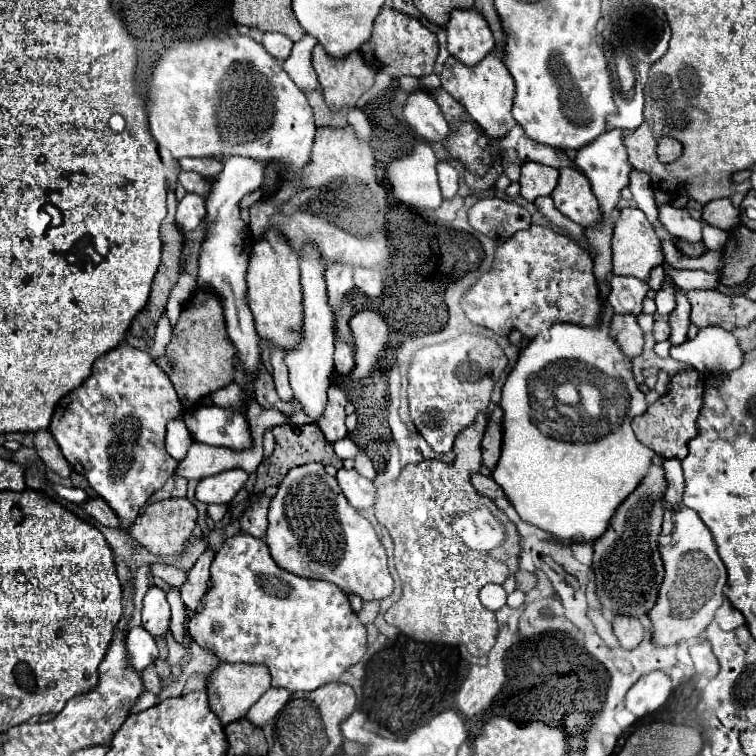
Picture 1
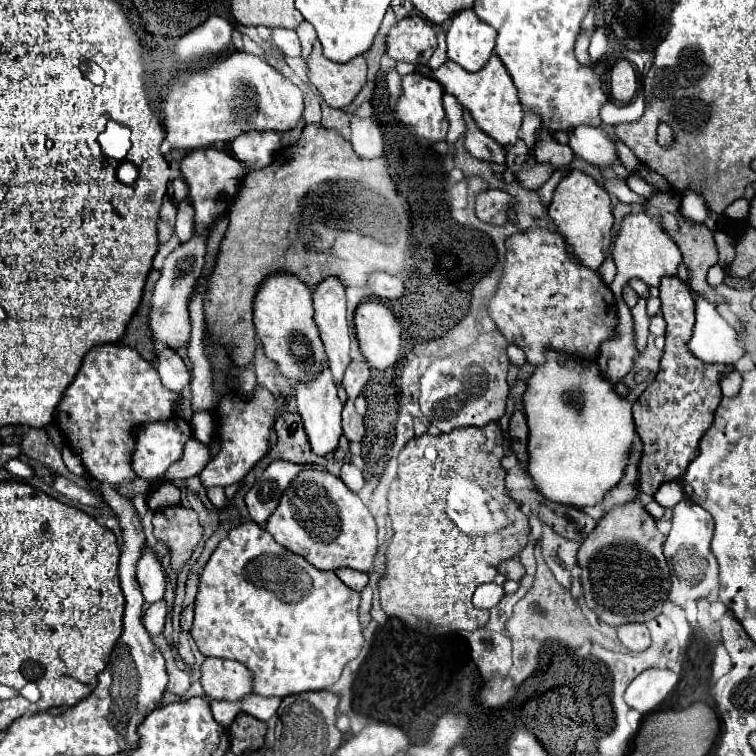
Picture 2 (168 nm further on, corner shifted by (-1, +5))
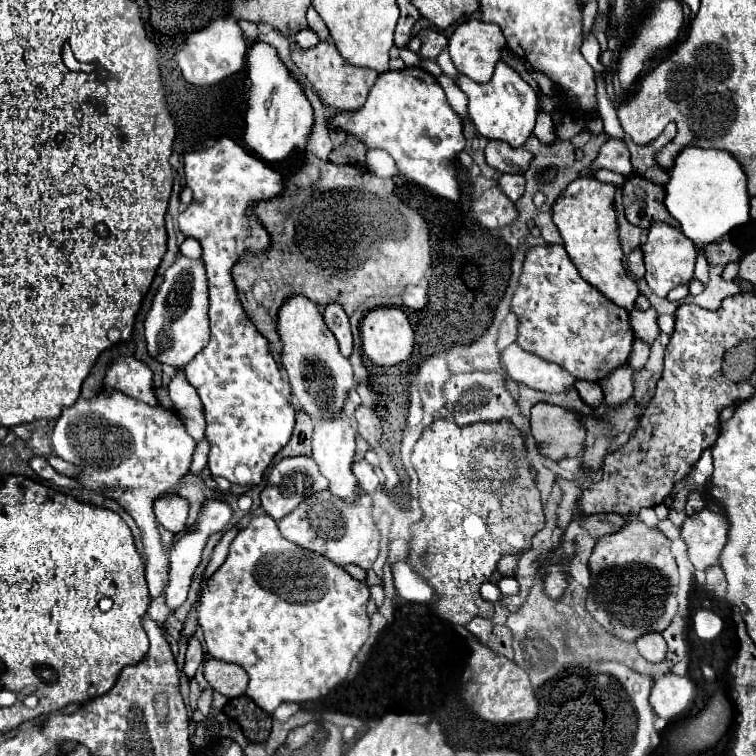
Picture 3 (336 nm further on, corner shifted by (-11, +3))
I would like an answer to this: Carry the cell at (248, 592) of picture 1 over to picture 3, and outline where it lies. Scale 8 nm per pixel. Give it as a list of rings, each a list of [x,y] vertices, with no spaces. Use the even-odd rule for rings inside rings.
[[[257,516],[233,538],[227,560],[205,582],[197,604],[197,622],[205,634],[207,654],[239,664],[251,676],[245,696],[271,714],[281,702],[315,702],[347,678],[351,660],[369,638],[367,600],[369,586],[365,582],[355,580],[329,558],[285,540],[271,516]]]

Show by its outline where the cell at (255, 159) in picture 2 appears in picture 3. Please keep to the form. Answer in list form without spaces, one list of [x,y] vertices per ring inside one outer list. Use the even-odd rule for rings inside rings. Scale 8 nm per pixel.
[[[265,42],[249,44],[245,54],[245,68],[251,82],[247,92],[245,142],[251,152],[265,162],[281,162],[291,154],[303,152],[313,130],[313,108],[299,82],[277,56],[277,50]]]

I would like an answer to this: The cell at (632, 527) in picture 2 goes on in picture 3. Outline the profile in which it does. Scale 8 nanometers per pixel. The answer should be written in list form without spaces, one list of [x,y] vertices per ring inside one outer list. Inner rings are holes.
[[[629,520],[627,526],[615,534],[597,540],[597,546],[589,558],[591,586],[587,594],[587,610],[591,616],[613,636],[633,642],[647,632],[663,632],[677,612],[677,564],[671,554],[671,540],[659,530],[645,526],[639,520]]]

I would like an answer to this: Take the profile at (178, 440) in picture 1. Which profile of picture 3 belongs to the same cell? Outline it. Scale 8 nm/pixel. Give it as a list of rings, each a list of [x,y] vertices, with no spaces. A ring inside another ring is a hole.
[[[101,392],[89,400],[79,398],[73,406],[67,406],[61,412],[61,416],[55,422],[55,428],[51,432],[51,448],[53,448],[55,456],[79,466],[79,474],[75,476],[75,480],[83,488],[89,488],[93,492],[99,492],[99,494],[119,502],[119,506],[123,506],[125,512],[129,512],[129,516],[137,522],[137,526],[143,532],[143,544],[145,544],[145,554],[147,554],[145,562],[147,562],[149,592],[151,592],[151,597],[159,598],[167,584],[169,562],[167,562],[167,552],[161,548],[157,522],[155,522],[155,514],[153,514],[153,502],[161,494],[169,492],[173,486],[179,484],[179,480],[189,472],[191,456],[195,452],[195,440],[187,434],[181,420],[177,418],[177,414],[171,410],[165,410],[161,406],[149,406],[145,402],[139,402],[131,396],[125,396],[123,392],[113,392],[109,396],[105,396],[105,392]]]

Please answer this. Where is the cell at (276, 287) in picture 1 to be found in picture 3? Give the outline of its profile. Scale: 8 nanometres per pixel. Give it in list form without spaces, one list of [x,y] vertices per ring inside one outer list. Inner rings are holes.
[[[293,296],[285,300],[279,310],[279,336],[283,342],[281,362],[287,370],[291,392],[299,400],[301,408],[309,414],[311,420],[333,418],[343,410],[347,400],[347,392],[355,386],[353,382],[353,366],[339,352],[335,336],[325,326],[321,308],[305,296]]]

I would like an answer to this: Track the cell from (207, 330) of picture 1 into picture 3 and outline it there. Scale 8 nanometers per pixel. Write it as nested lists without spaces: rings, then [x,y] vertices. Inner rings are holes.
[[[311,154],[291,176],[285,176],[285,192],[279,198],[259,202],[255,214],[271,234],[273,246],[263,256],[243,256],[233,268],[233,280],[249,320],[269,340],[277,342],[277,312],[295,294],[307,296],[315,304],[339,302],[351,316],[371,296],[401,296],[411,284],[419,284],[431,268],[429,228],[415,208],[405,206],[393,192],[391,178],[379,178],[363,168],[335,166]]]

